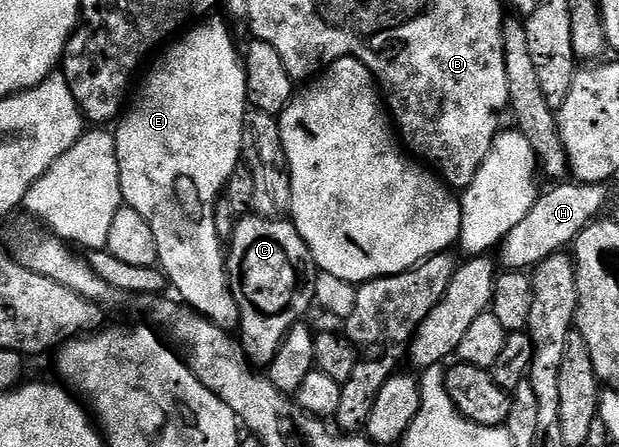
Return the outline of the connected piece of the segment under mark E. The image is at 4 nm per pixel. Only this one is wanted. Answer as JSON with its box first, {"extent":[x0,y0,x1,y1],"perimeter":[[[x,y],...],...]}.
{"extent":[113,20,248,331],"perimeter":[[[203,20],[201,23],[185,30],[153,62],[153,65],[155,64],[154,70],[147,75],[146,82],[143,83],[142,90],[138,93],[138,98],[136,98],[136,93],[132,104],[123,112],[116,128],[113,130],[113,134],[116,143],[116,155],[120,163],[120,187],[122,188],[123,202],[140,215],[144,215],[148,227],[152,227],[152,235],[156,239],[156,247],[158,248],[158,265],[162,272],[166,274],[167,282],[172,286],[172,289],[175,289],[173,292],[191,309],[197,309],[199,313],[205,315],[209,321],[219,325],[221,329],[234,331],[238,328],[238,301],[234,298],[234,292],[230,290],[228,257],[224,252],[224,243],[219,239],[216,231],[216,207],[223,196],[226,182],[234,174],[234,168],[242,161],[242,124],[248,108],[248,98],[246,96],[246,67],[243,54],[240,49],[234,46],[234,37],[230,34],[229,27],[222,21],[214,20]]]}

